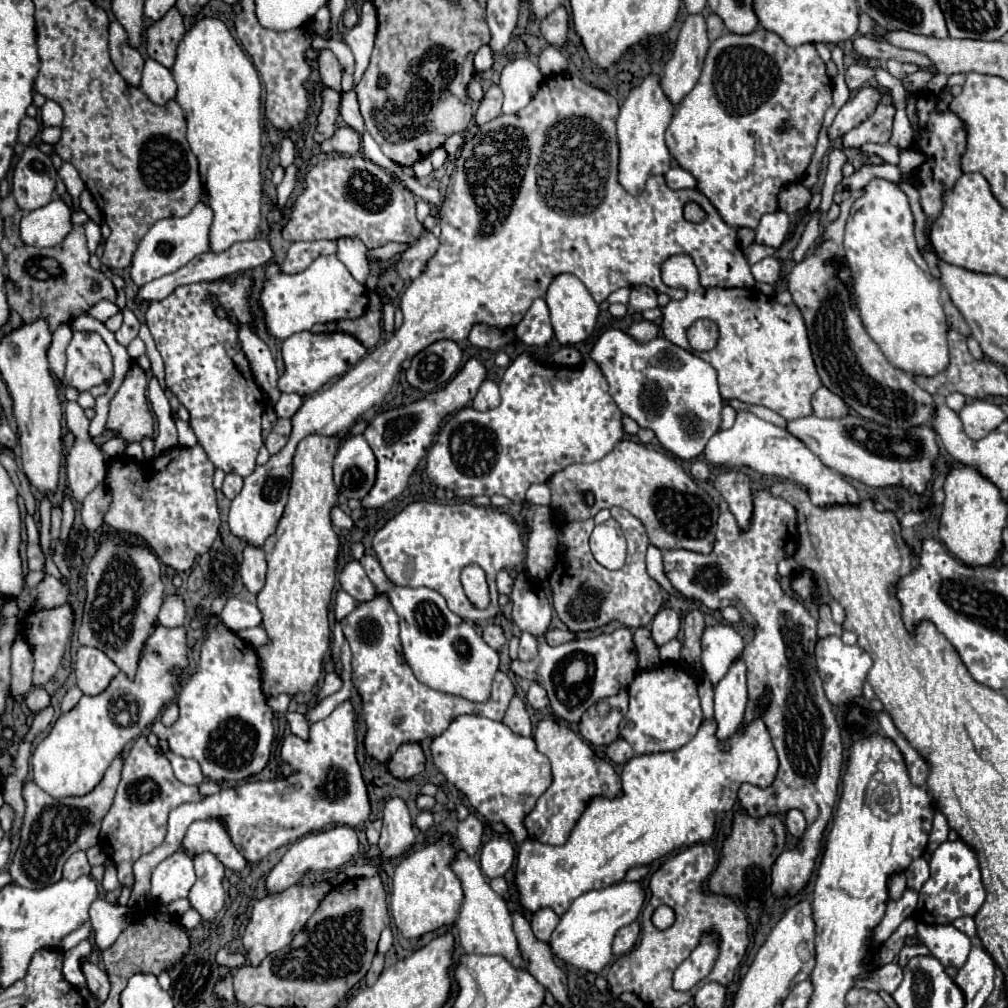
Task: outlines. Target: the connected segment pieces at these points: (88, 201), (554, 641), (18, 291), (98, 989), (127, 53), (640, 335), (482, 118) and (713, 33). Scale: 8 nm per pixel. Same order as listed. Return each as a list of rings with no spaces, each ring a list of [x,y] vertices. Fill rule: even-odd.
[[[84,190],[84,192],[82,192],[82,196],[80,196],[80,206],[82,206],[82,210],[90,216],[90,220],[92,220],[92,222],[96,222],[98,226],[102,224],[100,210],[94,206],[94,200],[90,198],[90,192],[88,192],[88,190]]]
[[[548,630],[546,640],[548,640],[550,646],[558,646],[558,644],[574,640],[574,634],[570,630]]]
[[[72,226],[62,244],[54,248],[16,246],[6,256],[6,268],[6,296],[10,308],[14,308],[24,322],[46,318],[52,332],[60,324],[70,324],[100,300],[116,302],[114,284],[100,270],[92,270],[88,264],[88,246],[82,226]],[[94,284],[98,284],[98,290],[92,288]]]
[[[82,958],[80,964],[82,964],[82,974],[84,974],[84,978],[86,978],[88,990],[96,996],[96,1000],[104,1002],[104,1000],[108,998],[108,992],[110,992],[108,976],[106,976],[96,964],[92,964],[88,958]]]
[[[116,20],[110,22],[110,56],[116,70],[126,78],[126,82],[130,82],[132,86],[140,86],[144,60],[140,52],[130,46],[124,26]]]
[[[640,320],[640,322],[632,324],[630,330],[628,330],[628,334],[638,338],[638,342],[648,342],[648,340],[656,338],[658,332],[660,332],[660,328],[654,322],[648,322],[648,320]]]
[[[490,86],[476,112],[476,122],[482,126],[500,114],[502,114],[502,90],[498,86]]]
[[[710,14],[708,18],[706,18],[706,22],[708,22],[708,38],[710,38],[710,42],[714,42],[716,38],[720,38],[722,34],[724,34],[724,22],[722,22],[722,18],[718,18],[716,14]]]

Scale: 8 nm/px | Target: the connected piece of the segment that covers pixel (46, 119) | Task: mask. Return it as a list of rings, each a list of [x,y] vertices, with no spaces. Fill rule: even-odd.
[[[46,100],[46,104],[40,108],[40,116],[42,116],[42,124],[44,126],[62,126],[64,112],[56,102]]]

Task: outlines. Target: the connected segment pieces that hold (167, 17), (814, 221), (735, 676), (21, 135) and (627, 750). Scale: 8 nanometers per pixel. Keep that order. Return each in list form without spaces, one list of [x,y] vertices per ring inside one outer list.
[[[170,8],[158,22],[146,28],[148,56],[158,60],[166,68],[172,68],[176,46],[182,40],[184,32],[186,28],[182,22],[182,14],[178,12],[178,8]]]
[[[812,212],[810,214],[812,218],[810,218],[810,222],[808,222],[808,226],[806,226],[806,230],[804,230],[804,234],[802,234],[802,238],[800,238],[800,242],[798,242],[798,246],[794,248],[794,262],[800,262],[800,260],[804,260],[804,256],[806,256],[806,252],[818,242],[818,238],[820,238],[820,226],[818,226],[818,214],[816,212]]]
[[[736,660],[714,688],[714,720],[720,742],[726,742],[742,724],[746,698],[746,666]]]
[[[26,116],[26,118],[24,118],[22,122],[20,122],[20,132],[18,132],[18,140],[20,140],[22,144],[30,144],[30,142],[34,140],[34,136],[38,134],[38,130],[40,130],[38,122],[36,122],[34,118]]]
[[[616,738],[608,748],[606,748],[606,756],[614,762],[614,764],[622,764],[628,762],[634,756],[632,746],[624,740],[624,738]]]

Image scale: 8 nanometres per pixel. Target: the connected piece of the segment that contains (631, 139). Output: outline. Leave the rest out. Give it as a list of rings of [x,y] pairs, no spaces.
[[[648,74],[638,86],[634,86],[624,100],[618,116],[618,144],[620,144],[620,174],[618,180],[630,194],[640,194],[646,186],[646,180],[654,174],[666,174],[672,156],[664,142],[664,132],[672,120],[674,104],[660,88],[660,78]]]

